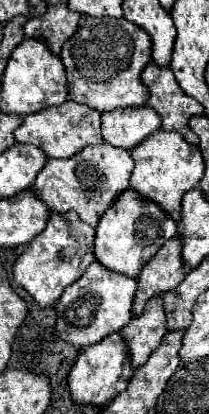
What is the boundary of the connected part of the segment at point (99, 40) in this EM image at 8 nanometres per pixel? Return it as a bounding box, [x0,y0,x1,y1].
[60,16,152,114]

